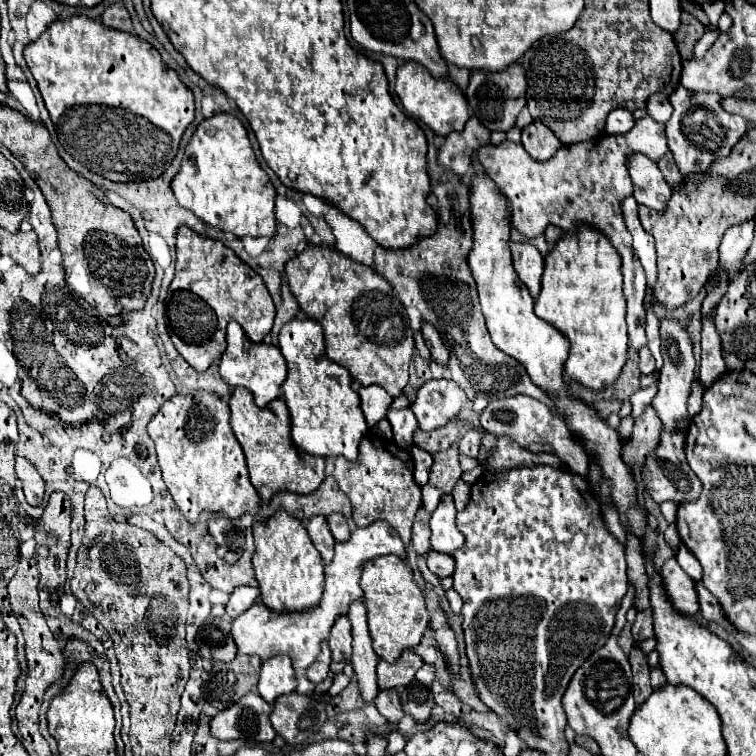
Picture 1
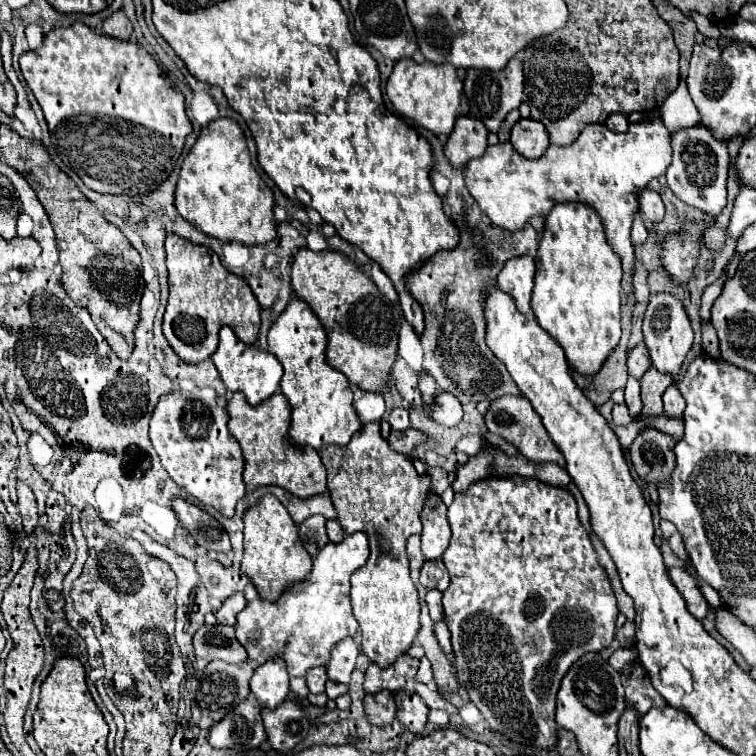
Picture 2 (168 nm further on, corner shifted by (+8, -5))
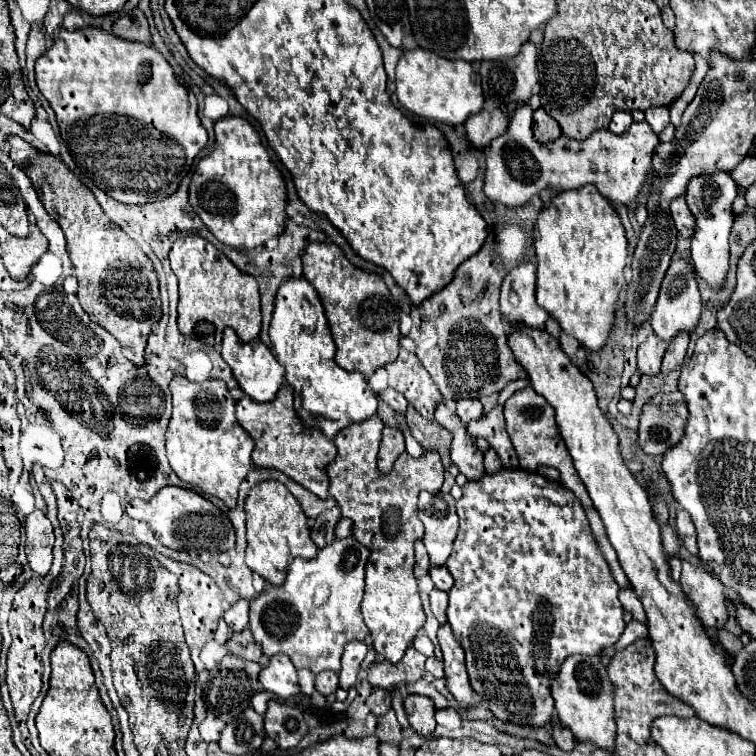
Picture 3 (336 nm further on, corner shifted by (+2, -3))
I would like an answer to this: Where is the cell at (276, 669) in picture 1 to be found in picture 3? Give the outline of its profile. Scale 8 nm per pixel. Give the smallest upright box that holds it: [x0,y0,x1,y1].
[259,655,301,699]

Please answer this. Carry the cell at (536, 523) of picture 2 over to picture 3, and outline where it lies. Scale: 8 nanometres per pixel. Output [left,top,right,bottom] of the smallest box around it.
[447,469,623,727]

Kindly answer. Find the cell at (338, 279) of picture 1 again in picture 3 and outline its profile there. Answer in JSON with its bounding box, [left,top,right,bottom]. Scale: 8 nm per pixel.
[303,243,399,377]

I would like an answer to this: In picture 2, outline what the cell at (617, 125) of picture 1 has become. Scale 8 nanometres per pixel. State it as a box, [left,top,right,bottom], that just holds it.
[605,113,629,133]

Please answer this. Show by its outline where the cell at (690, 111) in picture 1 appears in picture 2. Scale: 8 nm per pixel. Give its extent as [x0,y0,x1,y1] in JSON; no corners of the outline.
[667,127,729,217]

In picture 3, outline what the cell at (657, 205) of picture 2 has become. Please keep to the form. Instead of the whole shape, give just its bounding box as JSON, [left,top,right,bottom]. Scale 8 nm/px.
[671,197,695,237]

